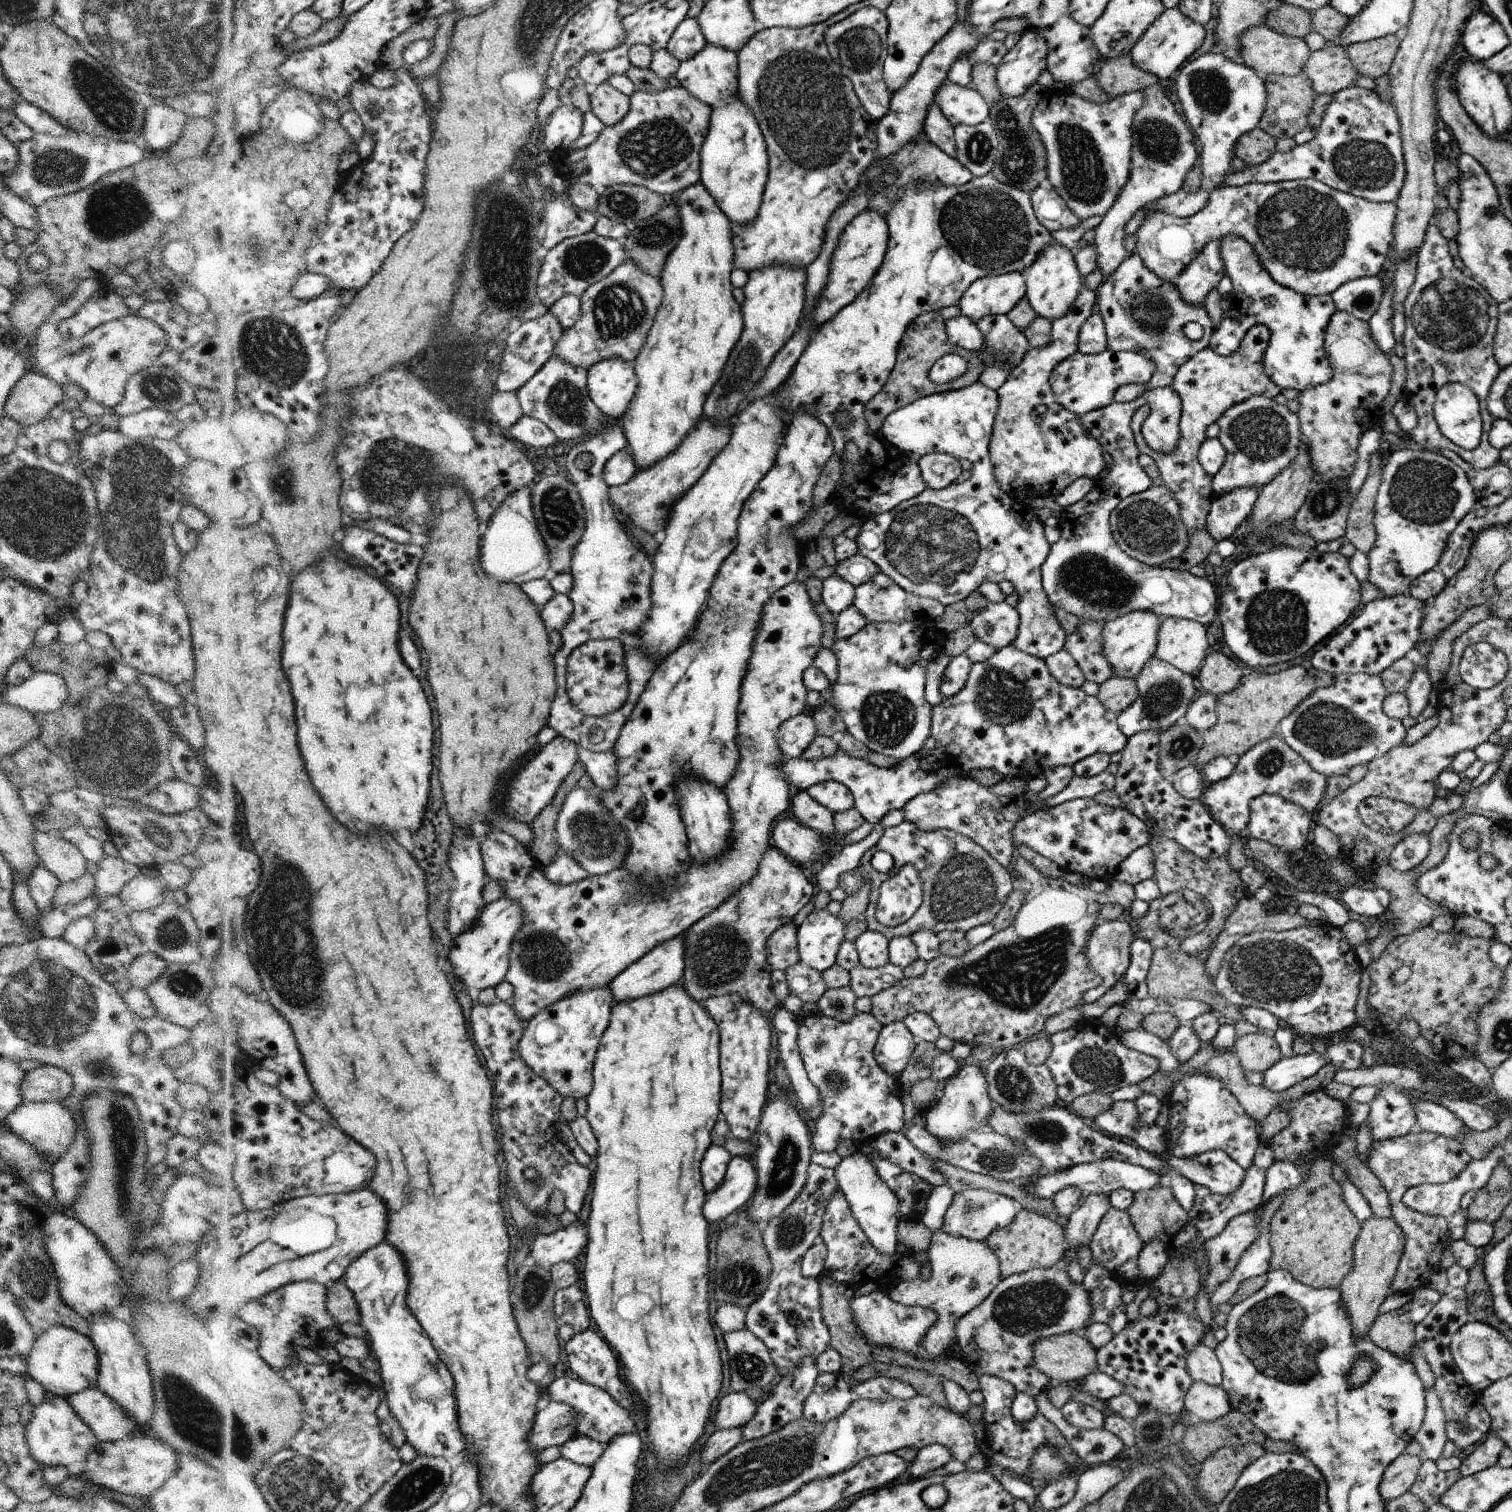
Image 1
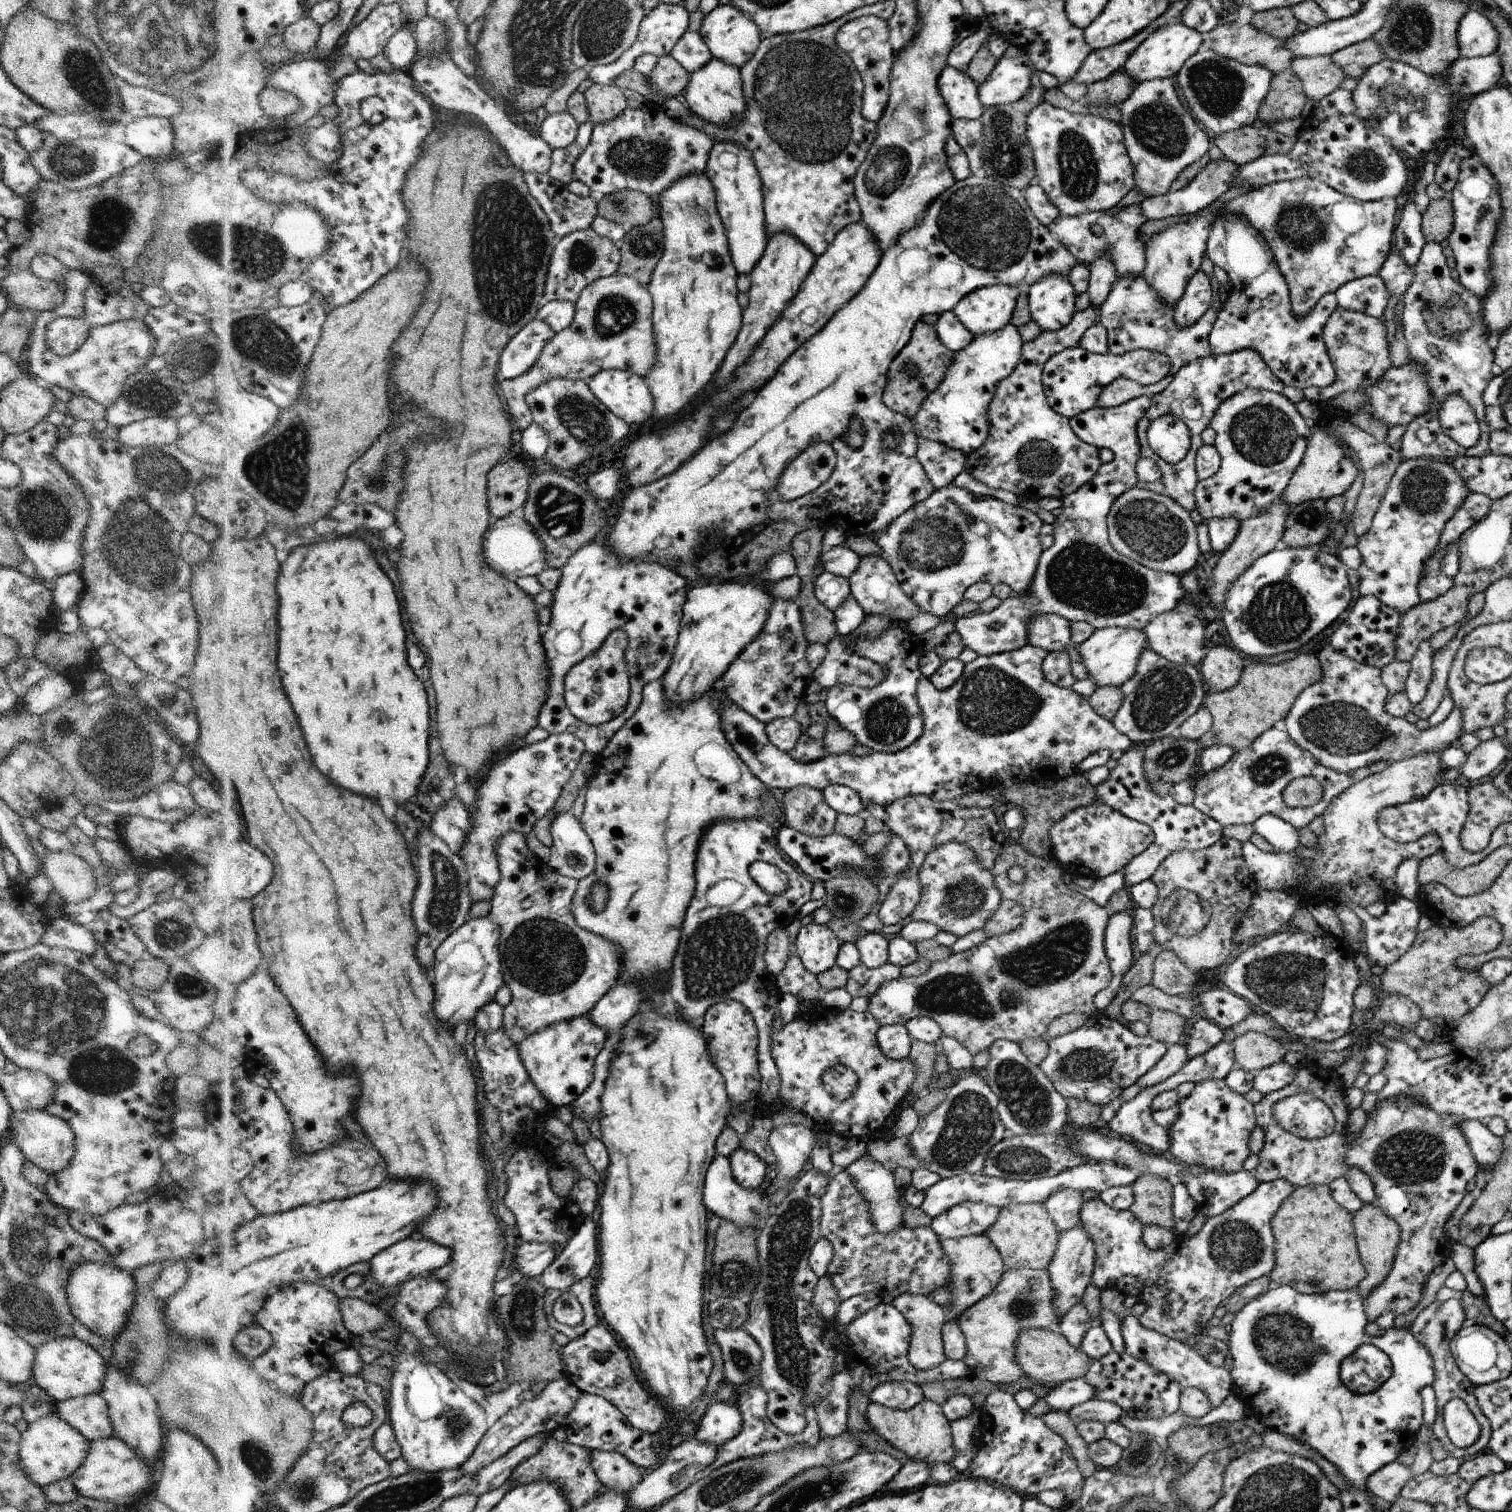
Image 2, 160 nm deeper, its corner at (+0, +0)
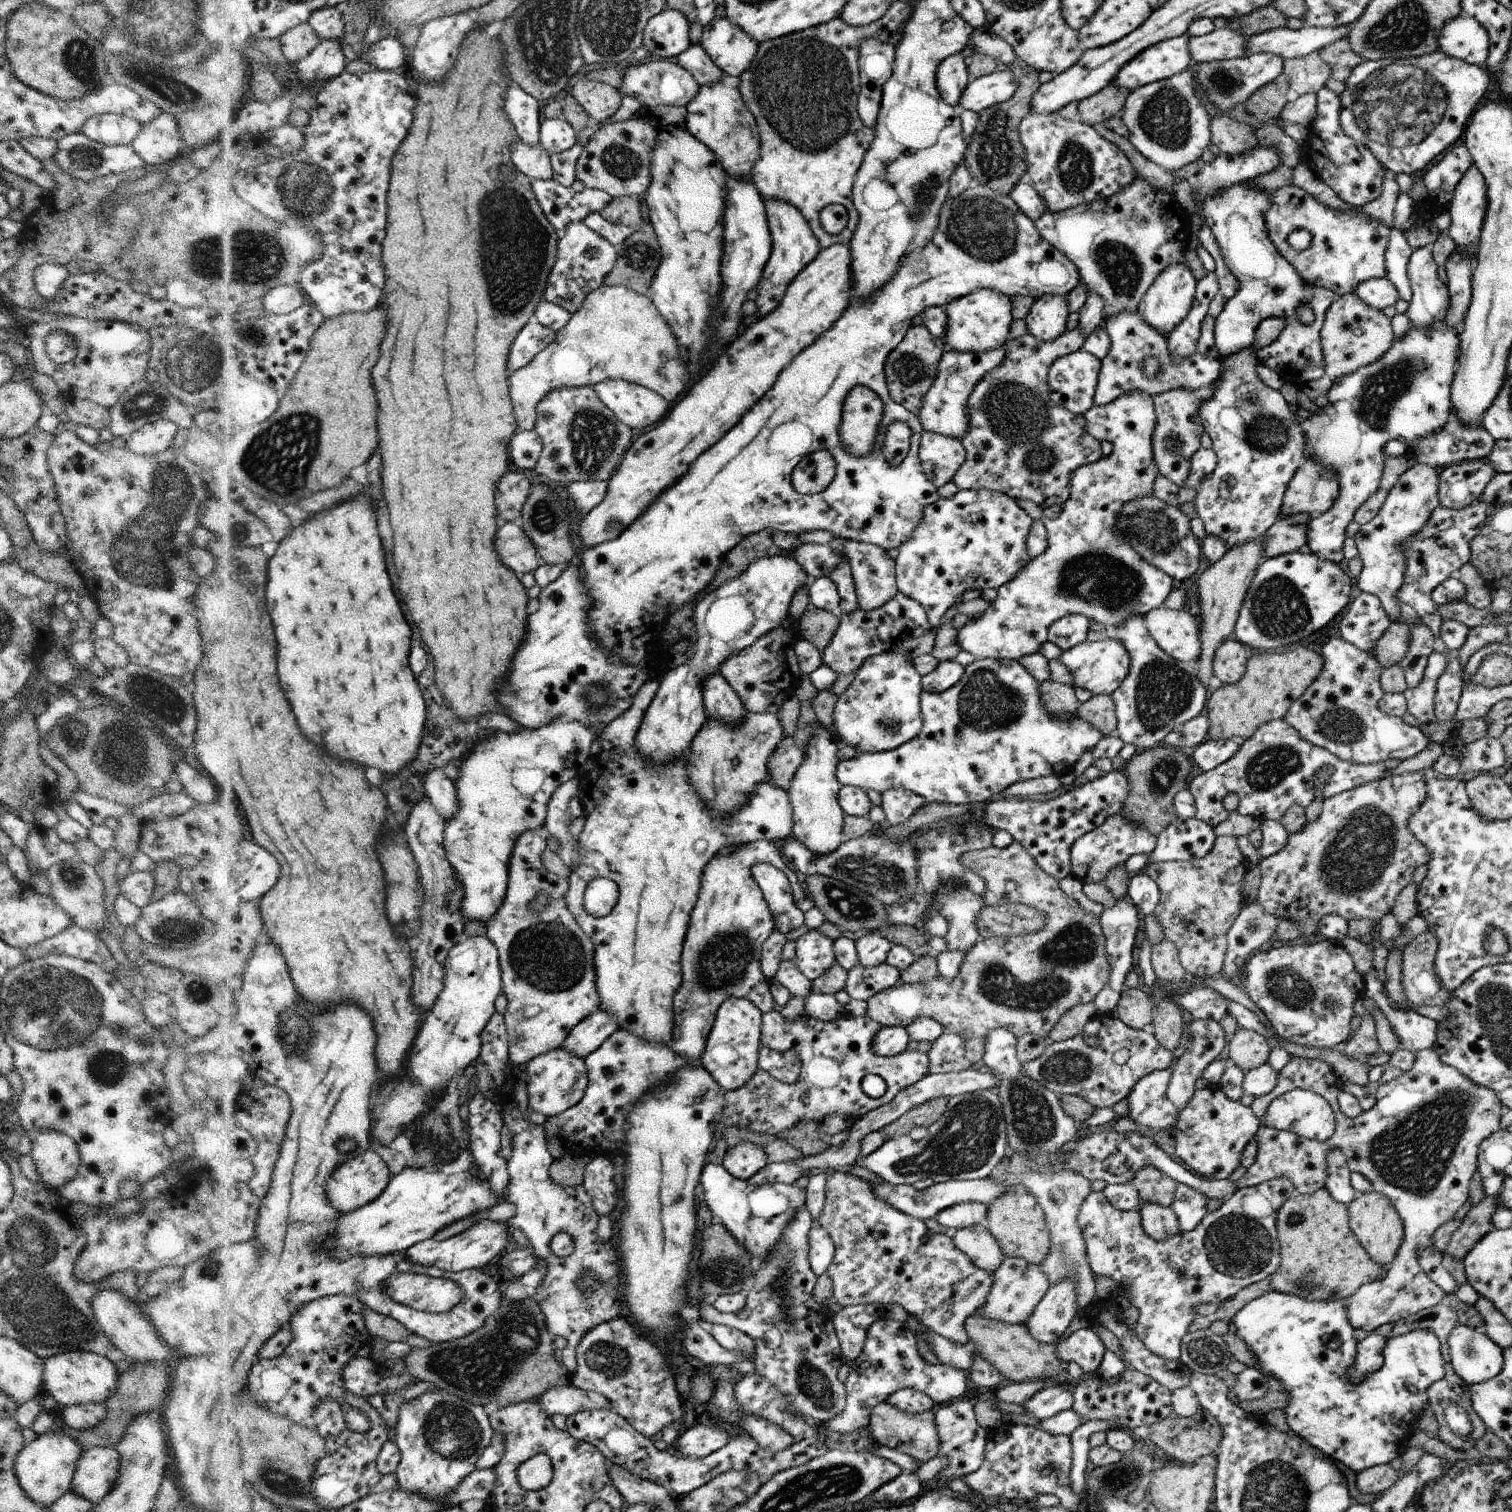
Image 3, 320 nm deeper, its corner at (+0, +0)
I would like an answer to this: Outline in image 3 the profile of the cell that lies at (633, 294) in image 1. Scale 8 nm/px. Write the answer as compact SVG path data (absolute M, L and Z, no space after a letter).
M624 285L602 286L589 294L581 309L572 313L572 318L564 328L556 331L556 338L550 346L541 350L524 370L518 370L518 374L510 376L514 378L514 410L518 410L519 429L529 431L534 428L539 403L554 389L593 387L606 379L624 379L649 387L673 404L690 380L690 372L684 364L678 338L653 299Z

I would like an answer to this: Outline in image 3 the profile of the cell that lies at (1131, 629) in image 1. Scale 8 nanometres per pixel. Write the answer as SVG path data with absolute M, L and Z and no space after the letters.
M1109 638L1094 642L1086 640L1070 650L1063 651L1059 661L1073 675L1073 688L1083 688L1093 695L1111 695L1125 680L1132 664L1127 648L1120 641Z

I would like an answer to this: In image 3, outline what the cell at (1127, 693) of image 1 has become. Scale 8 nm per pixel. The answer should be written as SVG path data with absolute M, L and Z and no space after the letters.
M1094 695L1089 701L1079 703L1077 716L1103 735L1115 734L1117 730L1116 703L1110 695Z

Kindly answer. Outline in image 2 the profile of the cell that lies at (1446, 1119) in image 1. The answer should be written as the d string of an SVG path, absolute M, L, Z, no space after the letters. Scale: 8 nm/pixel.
M1476 1119L1461 1120L1459 1125L1469 1142L1478 1166L1482 1171L1487 1171L1490 1176L1497 1162L1500 1162L1503 1153L1503 1137L1496 1136L1486 1126L1486 1122Z

